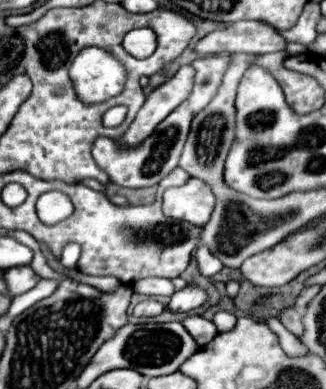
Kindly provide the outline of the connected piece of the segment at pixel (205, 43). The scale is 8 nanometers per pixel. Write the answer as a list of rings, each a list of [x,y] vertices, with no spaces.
[[[238,21],[222,31],[214,31],[198,41],[200,55],[216,53],[250,53],[264,55],[272,51],[286,51],[288,41],[264,21]]]

